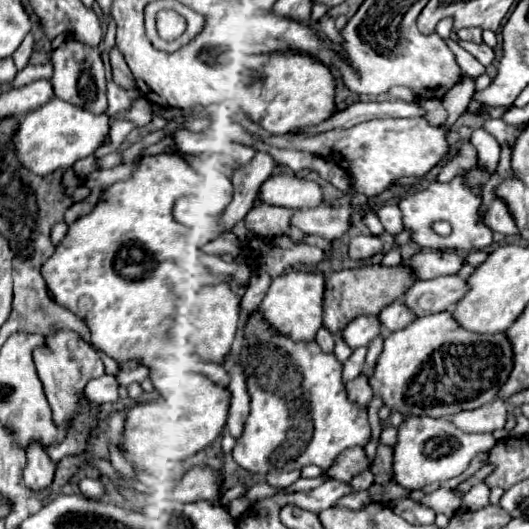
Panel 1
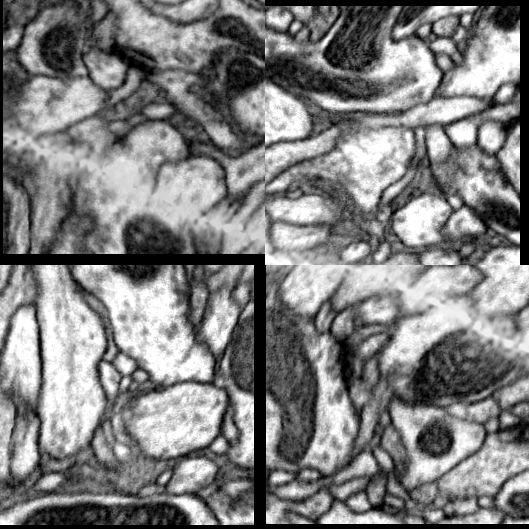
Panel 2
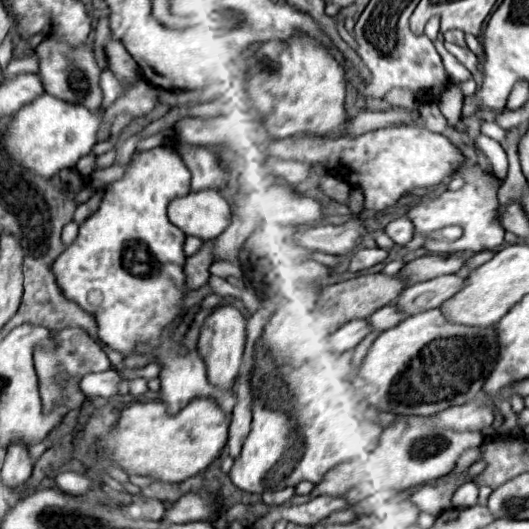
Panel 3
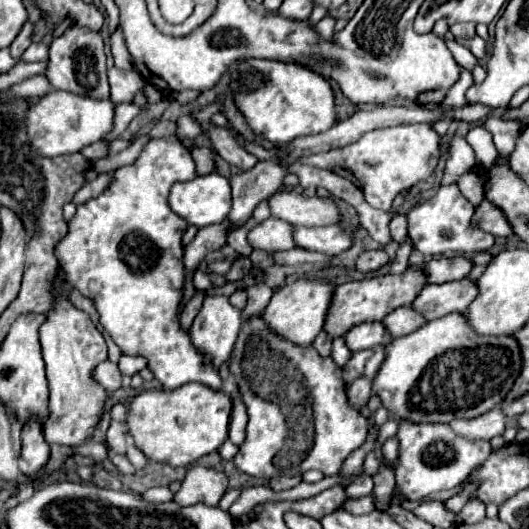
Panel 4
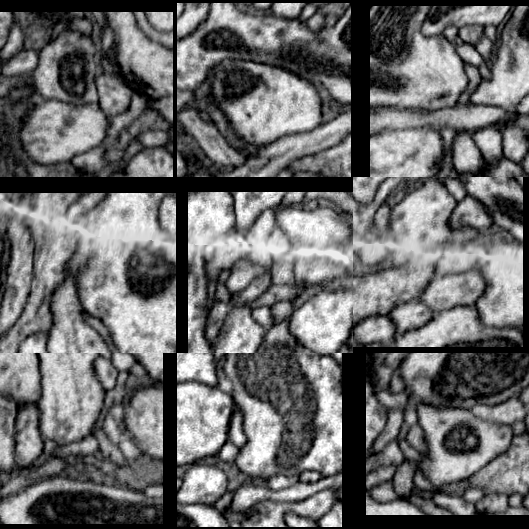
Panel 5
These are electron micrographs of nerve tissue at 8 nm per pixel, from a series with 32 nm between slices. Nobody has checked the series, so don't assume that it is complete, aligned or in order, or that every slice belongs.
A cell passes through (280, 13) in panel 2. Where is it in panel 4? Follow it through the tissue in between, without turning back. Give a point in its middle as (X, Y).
(297, 8)

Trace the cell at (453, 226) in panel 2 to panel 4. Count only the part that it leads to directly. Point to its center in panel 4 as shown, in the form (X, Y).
(491, 219)

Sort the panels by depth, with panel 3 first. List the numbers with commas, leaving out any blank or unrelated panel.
3, 1, 4, 5, 2

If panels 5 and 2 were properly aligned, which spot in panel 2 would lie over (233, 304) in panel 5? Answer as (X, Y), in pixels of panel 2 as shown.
(211, 288)

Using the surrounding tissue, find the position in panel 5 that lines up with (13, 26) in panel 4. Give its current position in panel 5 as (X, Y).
(1, 36)

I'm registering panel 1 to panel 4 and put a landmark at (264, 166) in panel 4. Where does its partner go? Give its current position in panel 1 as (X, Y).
(260, 155)

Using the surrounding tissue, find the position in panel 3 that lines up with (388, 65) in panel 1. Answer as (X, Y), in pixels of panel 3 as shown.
(388, 68)

